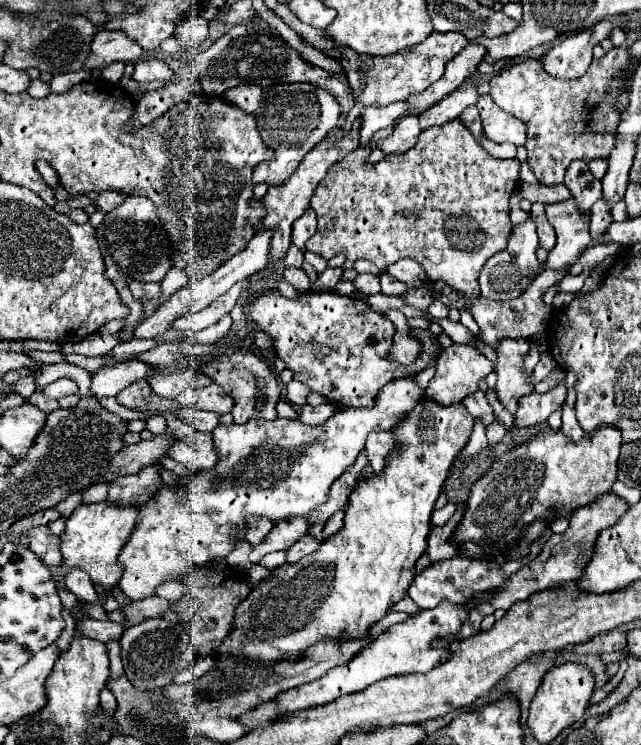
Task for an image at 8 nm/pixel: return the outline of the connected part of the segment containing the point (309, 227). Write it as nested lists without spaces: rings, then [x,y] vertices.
[[[307,209],[297,219],[297,223],[293,223],[293,237],[291,237],[293,245],[303,249],[305,241],[315,233],[315,227],[317,227],[317,215],[313,215],[313,209]]]

